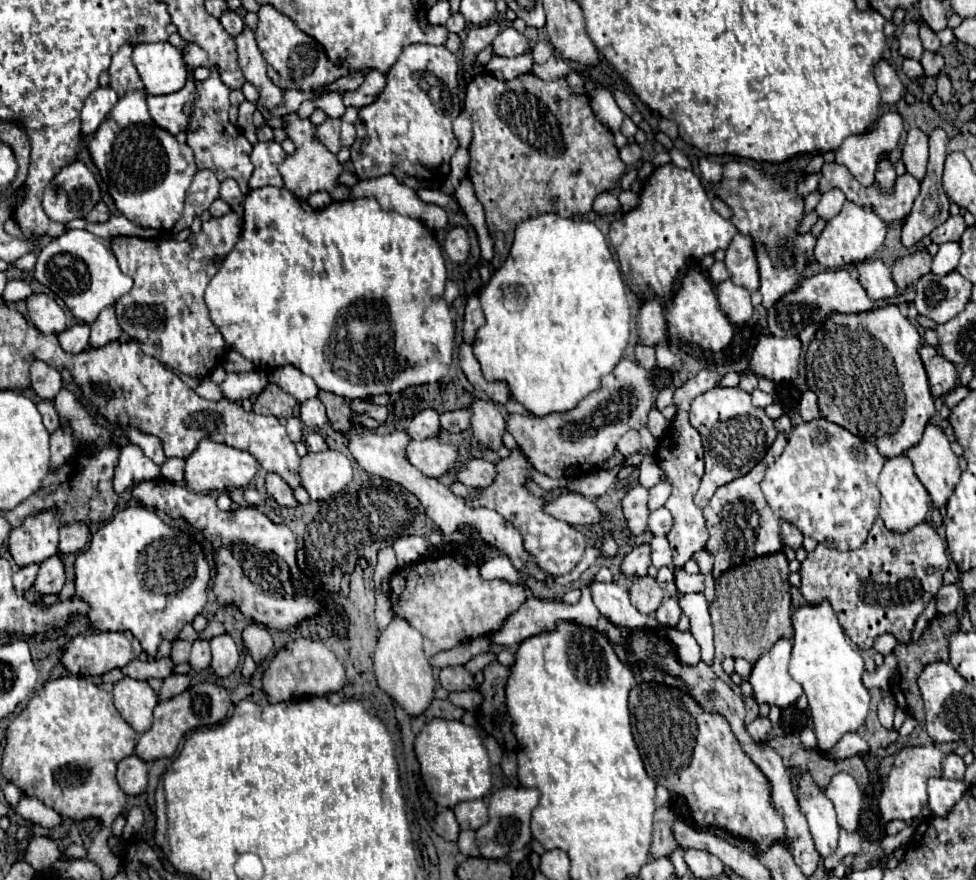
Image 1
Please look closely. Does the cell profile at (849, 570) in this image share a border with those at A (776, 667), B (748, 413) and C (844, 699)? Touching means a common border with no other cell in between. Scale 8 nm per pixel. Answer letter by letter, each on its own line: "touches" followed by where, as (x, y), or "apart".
A: apart
B: apart
C: touches (838, 622)

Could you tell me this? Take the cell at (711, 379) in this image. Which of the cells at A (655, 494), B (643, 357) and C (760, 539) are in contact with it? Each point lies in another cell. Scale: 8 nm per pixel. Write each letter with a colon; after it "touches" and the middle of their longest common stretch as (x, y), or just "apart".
A: touches (670, 488)
B: apart
C: touches (705, 527)

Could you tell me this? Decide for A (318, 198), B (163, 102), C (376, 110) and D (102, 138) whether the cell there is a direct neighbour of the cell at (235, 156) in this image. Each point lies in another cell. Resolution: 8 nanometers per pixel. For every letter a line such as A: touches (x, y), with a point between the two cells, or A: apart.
A: apart
B: touches (189, 102)
C: apart
D: touches (193, 155)

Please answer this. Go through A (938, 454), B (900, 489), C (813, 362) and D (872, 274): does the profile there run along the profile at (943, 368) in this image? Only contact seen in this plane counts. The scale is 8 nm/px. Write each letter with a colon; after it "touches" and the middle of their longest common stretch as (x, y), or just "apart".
A: apart
B: apart
C: touches (925, 371)
D: apart

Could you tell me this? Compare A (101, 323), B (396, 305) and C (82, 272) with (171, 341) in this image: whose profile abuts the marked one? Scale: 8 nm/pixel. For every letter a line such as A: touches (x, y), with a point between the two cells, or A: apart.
A: touches (117, 318)
B: touches (229, 252)
C: touches (121, 269)

